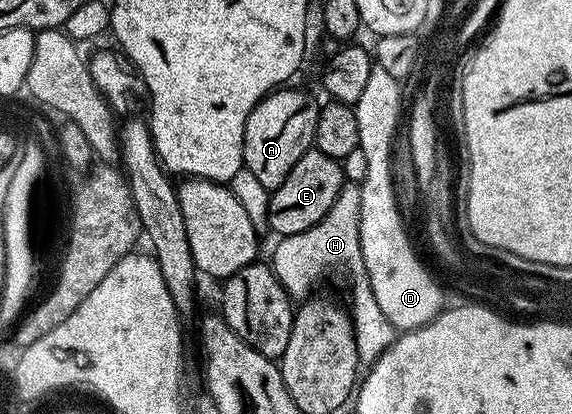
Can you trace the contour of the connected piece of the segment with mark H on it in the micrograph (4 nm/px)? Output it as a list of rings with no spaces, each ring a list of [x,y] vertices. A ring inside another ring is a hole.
[[[348,182],[342,184],[331,210],[327,210],[327,214],[320,222],[299,234],[282,236],[276,241],[271,267],[279,278],[283,290],[287,290],[290,298],[297,302],[304,301],[312,293],[309,291],[324,276],[333,276],[336,272],[358,272],[358,276],[353,280],[351,315],[357,343],[357,359],[362,365],[368,366],[377,361],[396,342],[399,332],[387,318],[387,314],[379,310],[379,302],[375,302],[369,277],[361,274],[365,271],[365,263],[361,257],[359,238],[360,205],[361,185]]]

